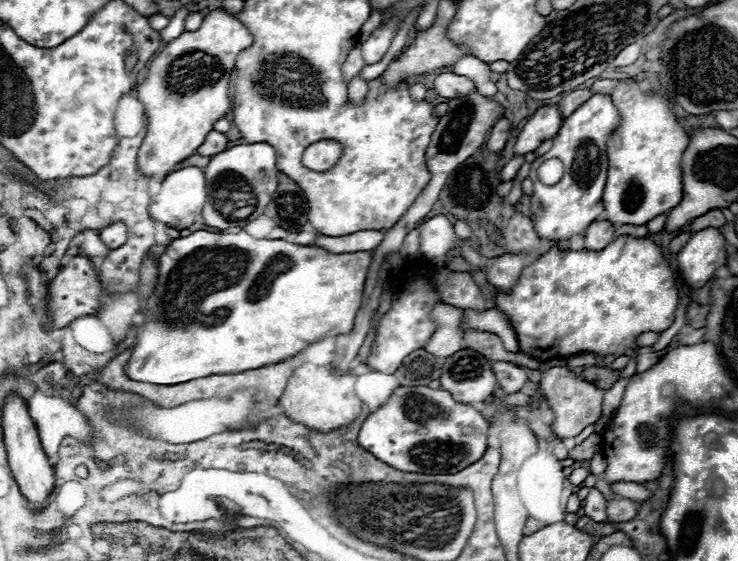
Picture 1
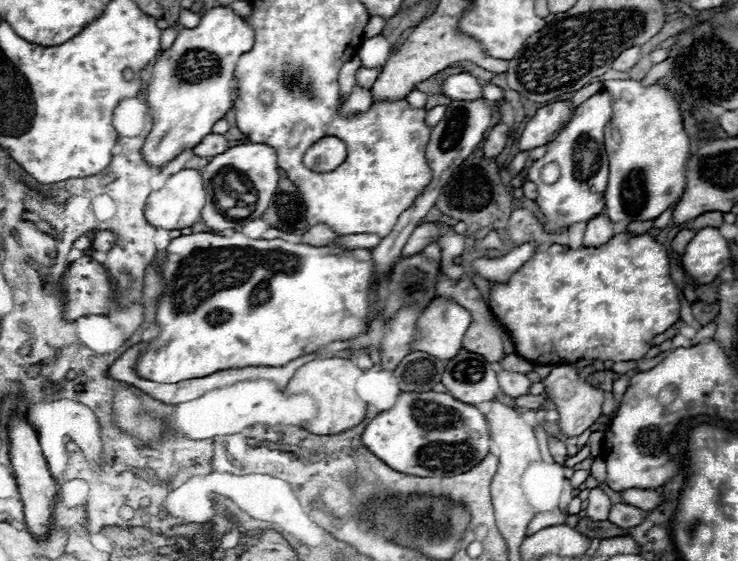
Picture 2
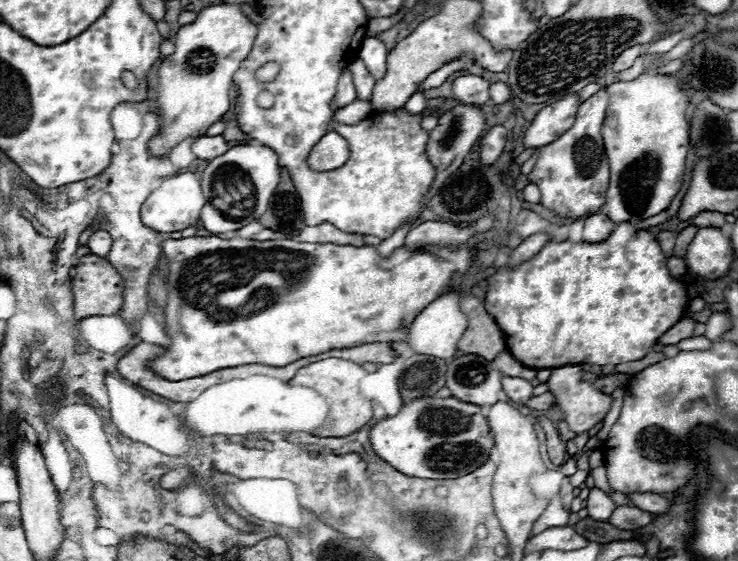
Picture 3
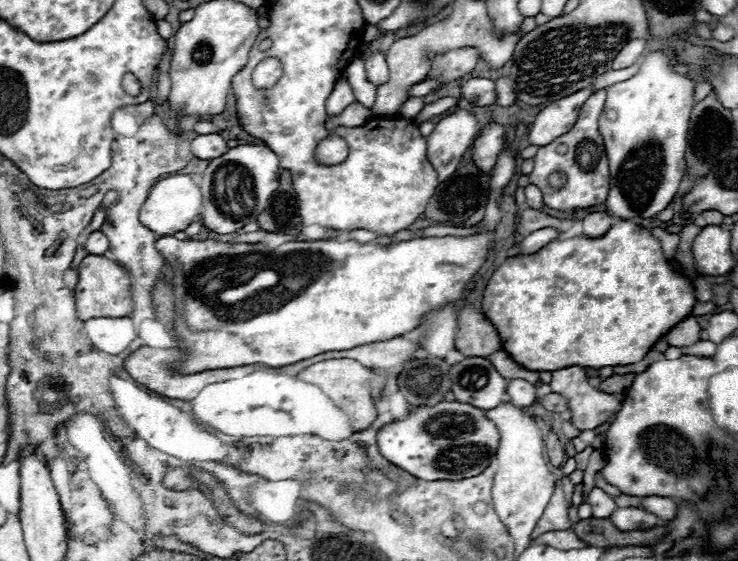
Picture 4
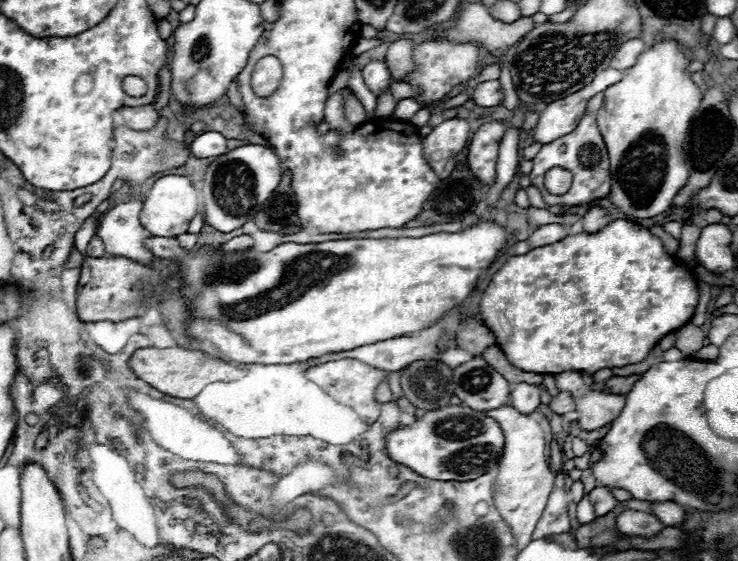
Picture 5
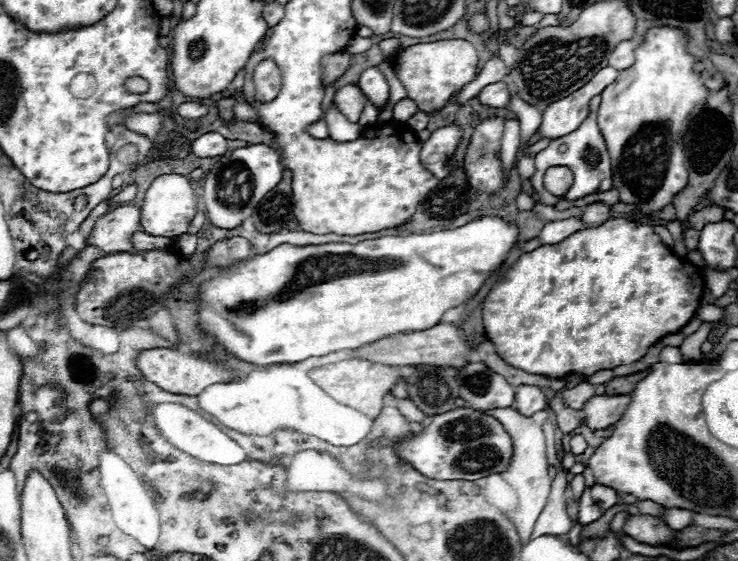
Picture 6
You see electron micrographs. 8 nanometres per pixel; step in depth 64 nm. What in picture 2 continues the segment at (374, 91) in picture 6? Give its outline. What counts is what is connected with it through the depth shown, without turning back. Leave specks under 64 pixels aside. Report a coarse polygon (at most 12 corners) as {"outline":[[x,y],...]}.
{"outline":[[384,36],[362,40],[362,66],[382,70],[392,46]]}

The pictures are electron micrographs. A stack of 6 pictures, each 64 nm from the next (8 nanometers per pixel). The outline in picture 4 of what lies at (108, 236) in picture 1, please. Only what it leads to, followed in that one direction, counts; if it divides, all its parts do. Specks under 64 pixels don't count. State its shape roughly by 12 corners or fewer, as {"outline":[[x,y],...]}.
{"outline":[[92,232],[88,254],[106,254],[108,240],[102,232]]}

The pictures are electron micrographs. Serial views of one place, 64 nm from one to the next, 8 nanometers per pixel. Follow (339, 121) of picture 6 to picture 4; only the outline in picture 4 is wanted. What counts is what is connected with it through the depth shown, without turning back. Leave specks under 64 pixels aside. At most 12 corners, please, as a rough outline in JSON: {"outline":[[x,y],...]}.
{"outline":[[338,82],[332,90],[326,112],[338,116],[354,102],[348,82]]}

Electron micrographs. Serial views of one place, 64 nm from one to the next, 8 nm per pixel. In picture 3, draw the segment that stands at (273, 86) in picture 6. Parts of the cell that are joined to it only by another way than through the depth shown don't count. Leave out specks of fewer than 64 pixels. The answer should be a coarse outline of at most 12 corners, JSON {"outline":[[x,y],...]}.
{"outline":[[268,62],[256,70],[258,82],[272,82],[280,64]]}

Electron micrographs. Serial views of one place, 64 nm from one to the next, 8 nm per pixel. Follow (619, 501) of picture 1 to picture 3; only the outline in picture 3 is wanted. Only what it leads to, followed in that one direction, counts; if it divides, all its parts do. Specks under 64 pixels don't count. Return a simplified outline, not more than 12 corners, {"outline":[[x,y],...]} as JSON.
{"outline":[[618,506],[610,524],[622,530],[638,530],[654,520],[654,514]]}

